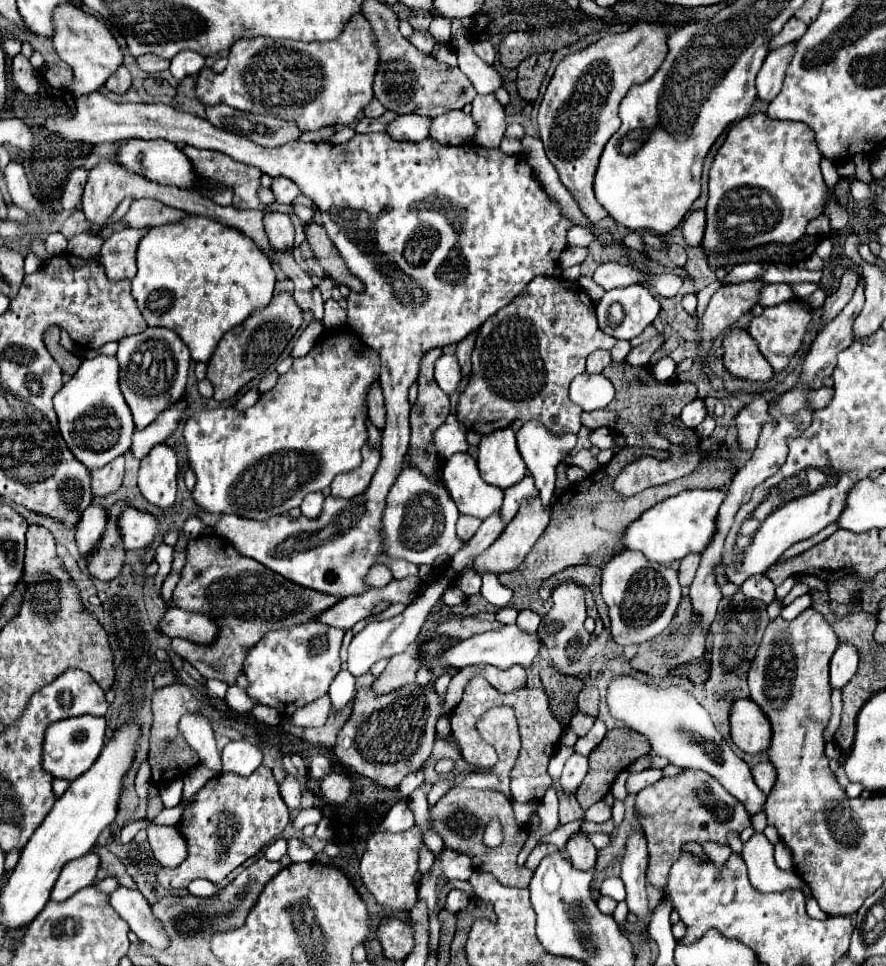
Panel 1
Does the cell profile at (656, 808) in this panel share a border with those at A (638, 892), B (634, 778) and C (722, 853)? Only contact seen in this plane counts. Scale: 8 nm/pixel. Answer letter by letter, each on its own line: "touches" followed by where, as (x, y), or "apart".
A: touches (648, 854)
B: touches (649, 785)
C: touches (714, 841)

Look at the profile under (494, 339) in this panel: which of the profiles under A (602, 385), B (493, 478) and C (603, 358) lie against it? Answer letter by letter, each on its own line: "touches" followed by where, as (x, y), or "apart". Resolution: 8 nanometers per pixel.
A: touches (568, 390)
B: touches (496, 430)
C: touches (592, 352)

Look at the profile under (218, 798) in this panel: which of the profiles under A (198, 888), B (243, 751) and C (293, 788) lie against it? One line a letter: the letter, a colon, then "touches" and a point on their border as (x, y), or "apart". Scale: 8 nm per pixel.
A: touches (204, 879)
B: touches (242, 774)
C: touches (283, 799)

